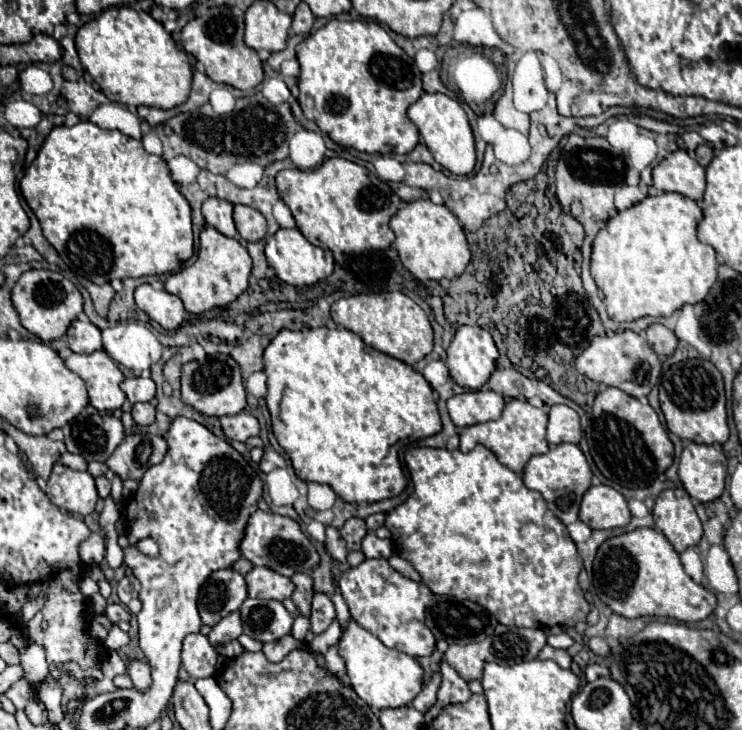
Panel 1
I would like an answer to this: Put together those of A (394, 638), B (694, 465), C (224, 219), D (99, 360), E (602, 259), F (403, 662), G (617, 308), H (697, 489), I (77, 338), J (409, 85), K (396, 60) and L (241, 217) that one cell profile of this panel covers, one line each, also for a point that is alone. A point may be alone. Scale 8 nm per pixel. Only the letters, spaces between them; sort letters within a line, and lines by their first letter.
A
B H
C
D
E G
F
I
J K
L

